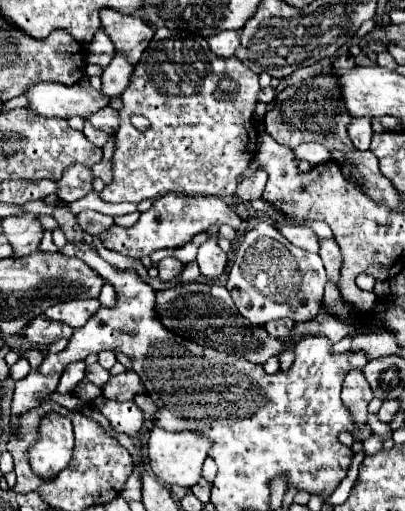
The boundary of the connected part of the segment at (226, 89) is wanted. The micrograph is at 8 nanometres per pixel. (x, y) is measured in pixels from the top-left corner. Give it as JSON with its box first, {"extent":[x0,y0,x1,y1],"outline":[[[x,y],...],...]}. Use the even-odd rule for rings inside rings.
{"extent":[100,28,260,204],"outline":[[[158,28],[152,42],[144,50],[136,70],[130,78],[130,86],[122,92],[120,128],[116,132],[116,152],[112,158],[114,180],[104,188],[100,198],[104,202],[132,202],[138,204],[146,198],[158,198],[168,192],[178,194],[202,194],[230,198],[236,194],[236,178],[248,168],[256,150],[256,126],[252,120],[256,108],[256,96],[260,92],[258,76],[248,70],[238,58],[218,58],[210,52],[206,38],[192,36],[180,30]],[[172,88],[202,88],[198,94],[172,94]],[[132,114],[146,116],[152,126],[146,132],[138,132],[130,124]]]}

